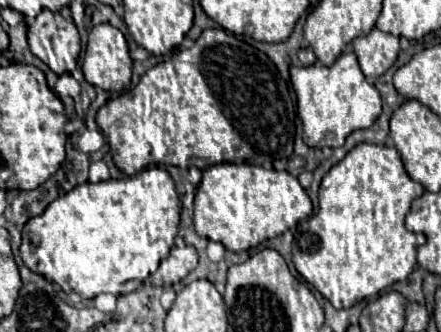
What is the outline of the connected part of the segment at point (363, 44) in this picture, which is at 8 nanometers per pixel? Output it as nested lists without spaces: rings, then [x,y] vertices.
[[[373,28],[367,36],[355,38],[351,46],[365,78],[371,82],[385,74],[395,64],[399,54],[399,38],[393,38],[391,34],[385,34],[377,28]]]

